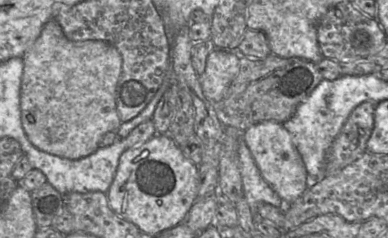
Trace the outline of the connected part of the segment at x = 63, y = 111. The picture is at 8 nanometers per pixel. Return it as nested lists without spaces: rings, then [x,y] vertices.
[[[50,20],[22,60],[21,123],[34,147],[59,157],[80,159],[102,147],[103,136],[119,128],[122,122],[116,108],[116,89],[122,72],[122,57],[114,46],[104,41],[72,42],[65,37],[60,25]]]

